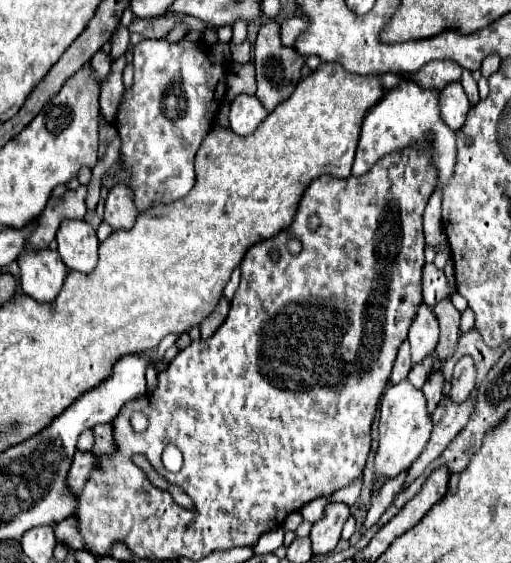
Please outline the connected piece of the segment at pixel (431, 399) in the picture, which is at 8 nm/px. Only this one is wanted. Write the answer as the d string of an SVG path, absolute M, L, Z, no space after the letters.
M435 371L433 375L429 375L429 379L423 385L423 393L427 397L427 409L433 413L435 407L439 405L439 401L443 399L443 385L445 385L445 377L441 371Z

